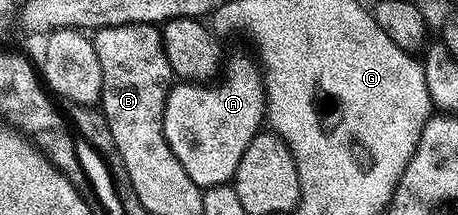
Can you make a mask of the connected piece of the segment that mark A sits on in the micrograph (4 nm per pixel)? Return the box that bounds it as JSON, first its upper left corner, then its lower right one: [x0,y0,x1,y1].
[162,52,266,190]

